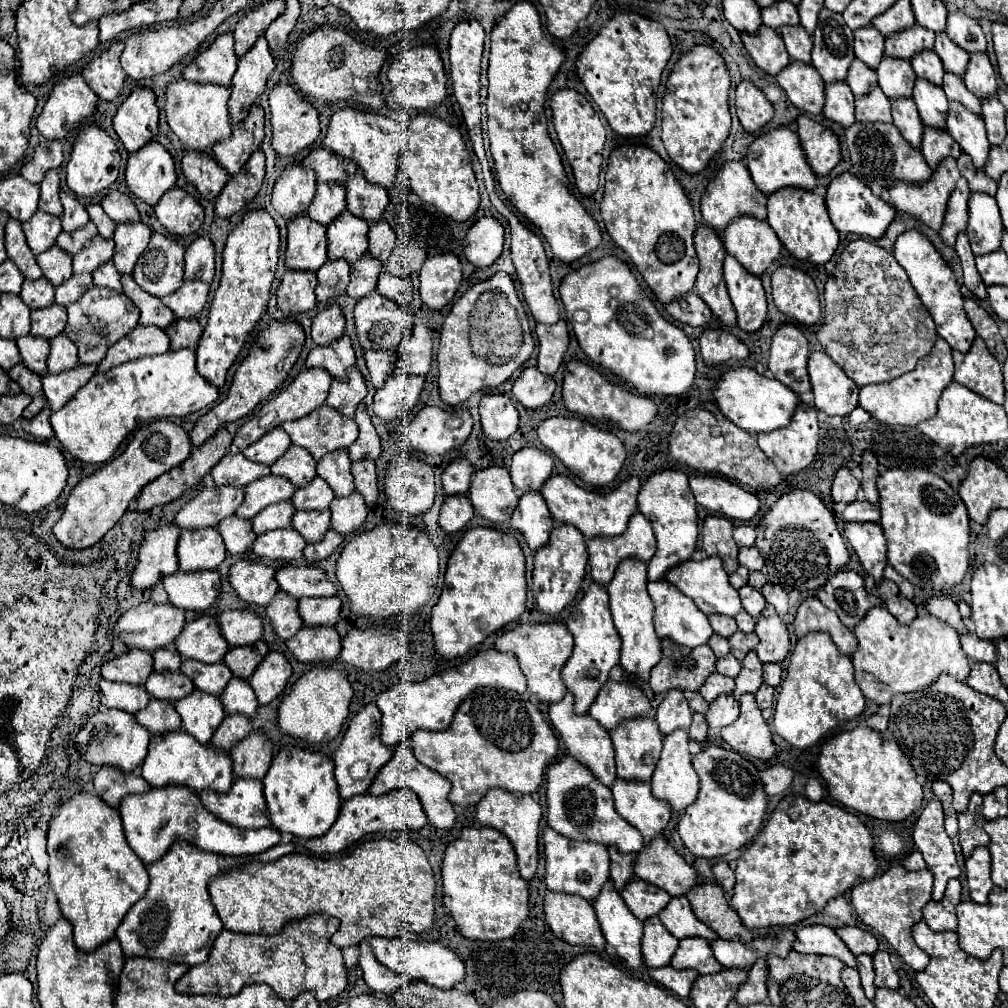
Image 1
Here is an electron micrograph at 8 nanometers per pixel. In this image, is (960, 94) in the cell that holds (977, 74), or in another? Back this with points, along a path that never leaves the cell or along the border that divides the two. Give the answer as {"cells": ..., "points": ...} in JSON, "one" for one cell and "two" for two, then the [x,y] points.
{"cells":"two","points":[[963,79],[966,88],[968,88],[968,90],[972,92],[974,96],[977,96],[981,101]]}

